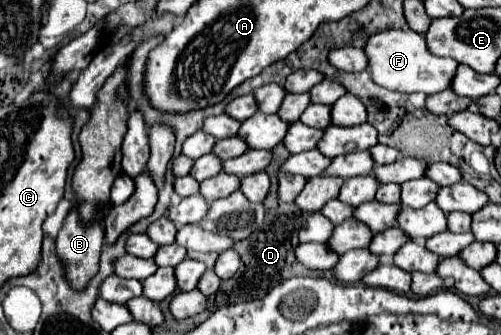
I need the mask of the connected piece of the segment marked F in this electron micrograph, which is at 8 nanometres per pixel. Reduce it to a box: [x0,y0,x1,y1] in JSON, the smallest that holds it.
[364,29,458,95]

